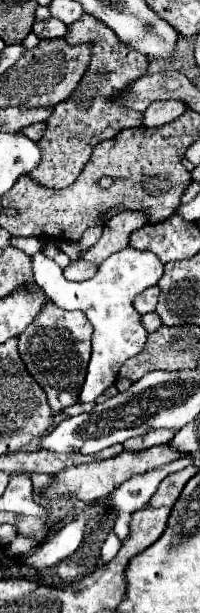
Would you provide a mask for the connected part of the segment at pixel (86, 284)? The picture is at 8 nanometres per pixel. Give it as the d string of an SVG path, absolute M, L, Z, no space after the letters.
M128 246L112 254L108 260L104 260L98 266L98 272L90 280L84 280L84 282L68 282L62 274L62 268L56 266L42 252L38 252L32 258L32 268L34 268L34 280L42 286L46 296L56 306L64 310L68 310L70 306L70 308L86 312L88 320L94 326L92 358L88 364L88 374L86 374L82 392L80 392L80 402L94 402L108 386L116 382L120 366L142 350L148 330L142 324L140 312L136 312L136 308L132 306L132 300L146 288L160 282L160 276L164 274L164 264L154 252L136 250Z

